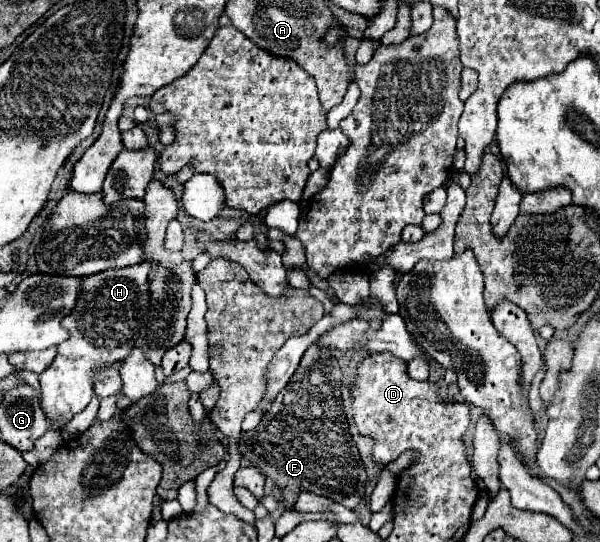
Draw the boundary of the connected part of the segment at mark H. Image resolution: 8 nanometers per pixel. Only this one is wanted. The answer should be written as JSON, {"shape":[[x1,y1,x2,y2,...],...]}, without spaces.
{"shape":[[140,262,136,266,104,270,80,278,76,306,72,314,62,320,70,338,58,344,54,362,40,374,42,408,48,416,70,420,74,414,82,412,94,396,92,378,96,378,96,370,124,360,132,352,148,312,148,274,152,270,156,270,152,262]]}

